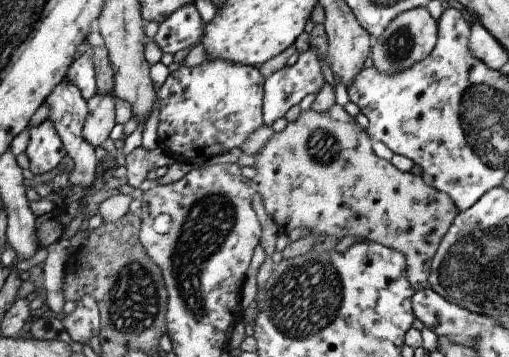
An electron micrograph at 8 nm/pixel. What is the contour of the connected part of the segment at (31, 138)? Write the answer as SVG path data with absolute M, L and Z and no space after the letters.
M46 118L27 131L28 142L24 152L31 175L44 174L57 167L66 151L51 120Z

